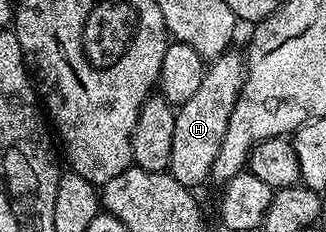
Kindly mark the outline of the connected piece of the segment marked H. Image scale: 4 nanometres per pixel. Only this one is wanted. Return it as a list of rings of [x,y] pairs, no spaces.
[[[227,50],[217,56],[214,61],[202,73],[200,90],[188,98],[174,113],[176,130],[172,130],[172,158],[168,169],[170,176],[180,182],[180,186],[191,190],[197,189],[197,184],[211,179],[210,171],[216,162],[216,154],[220,154],[220,144],[224,142],[224,134],[228,130],[228,118],[232,118],[232,112],[238,102],[238,95],[242,89],[242,83],[246,77],[246,58],[241,51]]]

